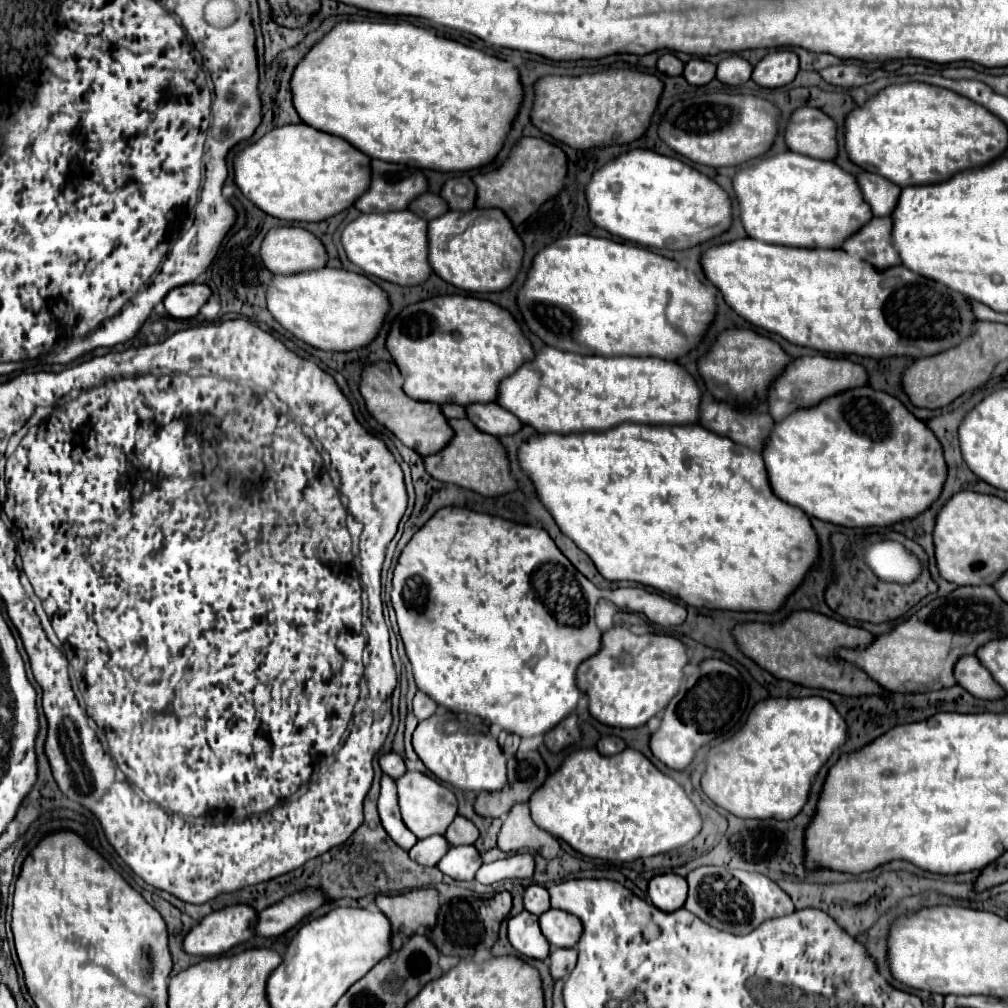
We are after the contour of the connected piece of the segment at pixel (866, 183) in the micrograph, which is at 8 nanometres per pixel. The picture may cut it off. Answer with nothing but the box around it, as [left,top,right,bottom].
[856,173,900,217]

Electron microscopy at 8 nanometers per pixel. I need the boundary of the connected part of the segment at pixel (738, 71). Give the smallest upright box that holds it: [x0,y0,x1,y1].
[716,55,752,85]

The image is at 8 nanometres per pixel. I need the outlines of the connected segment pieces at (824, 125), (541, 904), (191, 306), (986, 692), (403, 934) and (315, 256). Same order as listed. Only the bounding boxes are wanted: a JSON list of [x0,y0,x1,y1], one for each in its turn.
[[784,107,838,161],[524,883,550,915],[164,283,212,319],[954,655,1004,699],[376,889,438,951],[260,227,326,275]]

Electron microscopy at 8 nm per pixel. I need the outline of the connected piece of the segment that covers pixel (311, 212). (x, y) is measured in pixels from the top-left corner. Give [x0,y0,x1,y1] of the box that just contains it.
[234,123,370,221]

